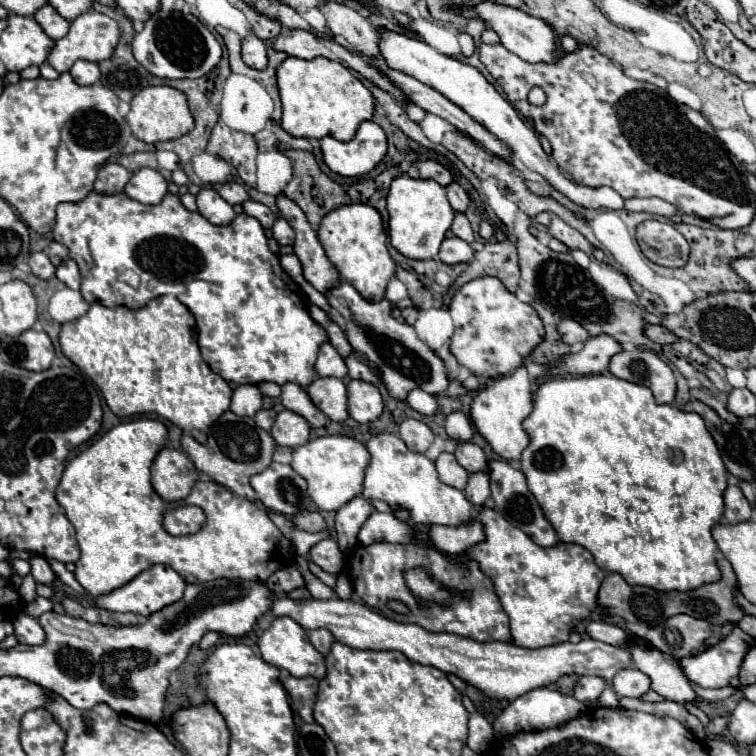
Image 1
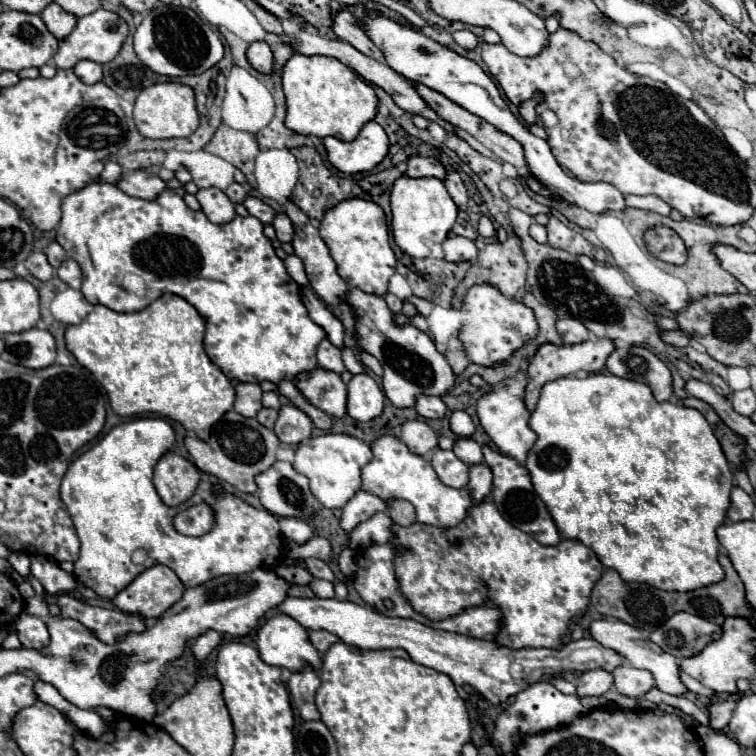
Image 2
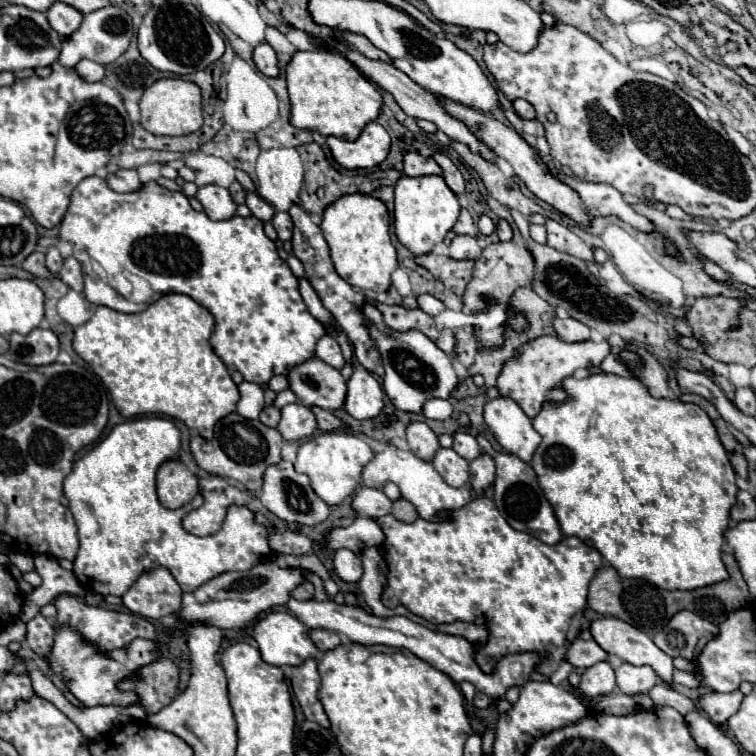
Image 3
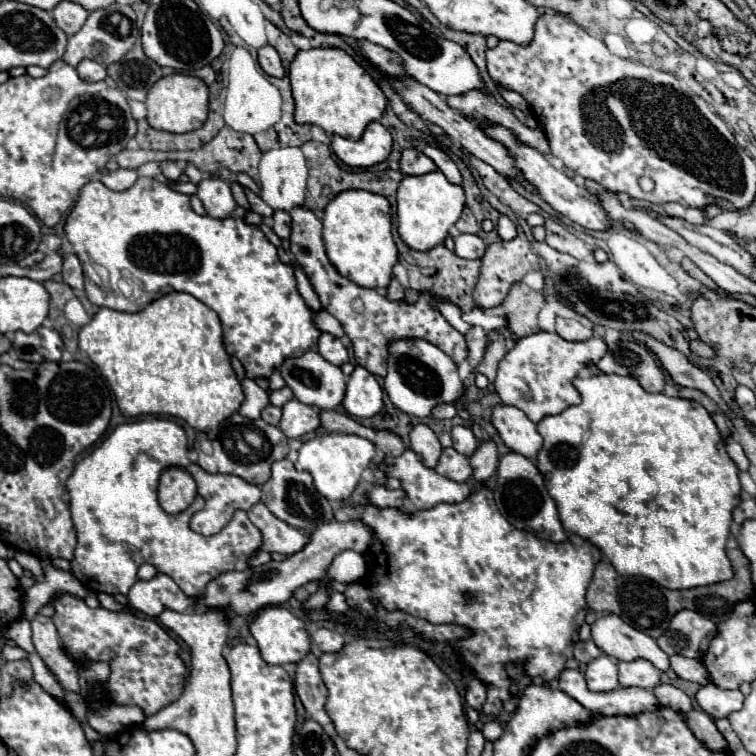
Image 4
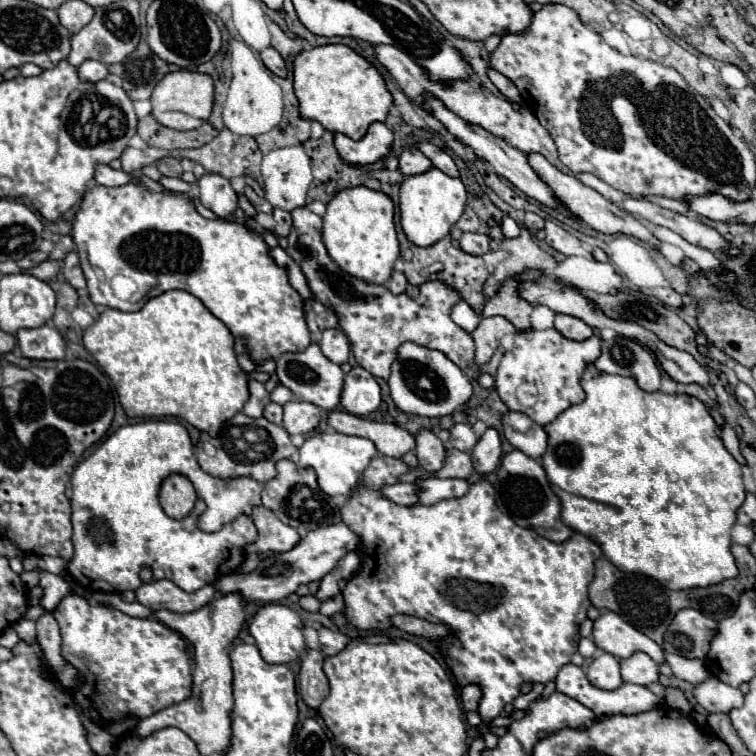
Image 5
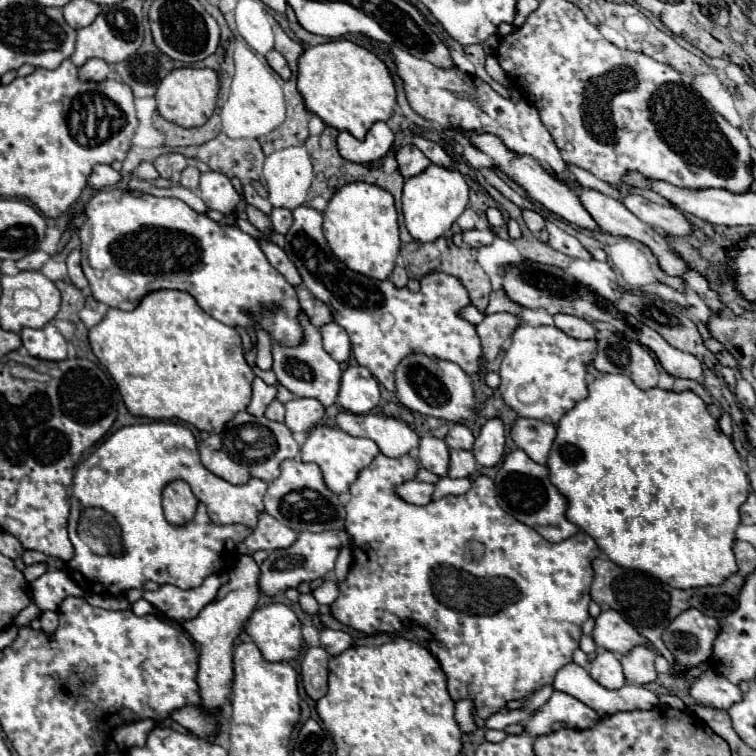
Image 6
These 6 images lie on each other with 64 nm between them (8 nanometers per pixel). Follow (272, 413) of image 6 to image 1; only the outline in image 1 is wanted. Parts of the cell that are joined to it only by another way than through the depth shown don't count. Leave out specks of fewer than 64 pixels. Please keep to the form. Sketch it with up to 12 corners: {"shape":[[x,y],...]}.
{"shape":[[262,408],[254,420],[260,428],[270,430],[276,418],[272,408]]}

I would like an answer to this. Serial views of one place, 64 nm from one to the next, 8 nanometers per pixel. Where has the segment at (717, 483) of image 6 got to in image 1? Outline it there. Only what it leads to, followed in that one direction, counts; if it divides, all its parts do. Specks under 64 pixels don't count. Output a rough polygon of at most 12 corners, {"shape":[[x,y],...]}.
{"shape":[[608,372],[544,382],[520,470],[562,542],[718,582],[704,420]]}

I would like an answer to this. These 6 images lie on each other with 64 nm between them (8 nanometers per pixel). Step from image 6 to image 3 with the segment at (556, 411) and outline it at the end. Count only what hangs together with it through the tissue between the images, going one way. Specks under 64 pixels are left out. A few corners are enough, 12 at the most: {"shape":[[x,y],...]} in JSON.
{"shape":[[538,336],[506,360],[496,388],[530,418],[570,398],[564,378],[610,346]]}

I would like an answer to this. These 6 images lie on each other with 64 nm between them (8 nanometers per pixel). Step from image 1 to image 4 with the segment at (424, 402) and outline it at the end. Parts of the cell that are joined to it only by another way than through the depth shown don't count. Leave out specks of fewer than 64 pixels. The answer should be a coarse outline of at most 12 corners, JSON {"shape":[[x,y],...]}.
{"shape":[[440,404],[434,408],[434,418],[468,420],[466,410],[457,410],[452,404]]}

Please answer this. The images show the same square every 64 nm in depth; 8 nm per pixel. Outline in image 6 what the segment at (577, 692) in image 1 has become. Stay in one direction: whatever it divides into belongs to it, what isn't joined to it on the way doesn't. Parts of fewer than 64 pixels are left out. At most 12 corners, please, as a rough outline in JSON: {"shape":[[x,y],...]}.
{"shape":[[602,650],[590,676],[604,688],[622,688],[626,676],[616,654]]}

